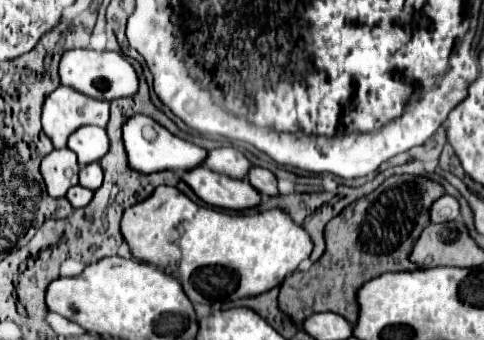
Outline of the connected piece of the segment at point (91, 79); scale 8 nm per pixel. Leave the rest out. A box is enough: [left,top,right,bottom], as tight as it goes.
[60,49,138,99]

